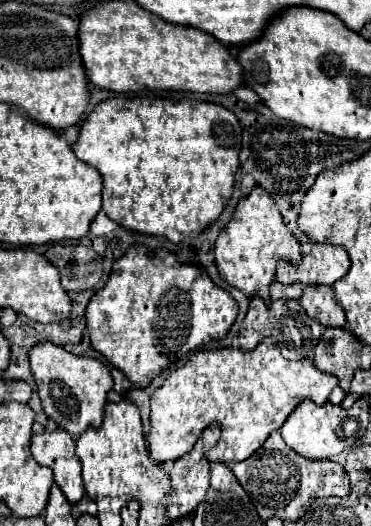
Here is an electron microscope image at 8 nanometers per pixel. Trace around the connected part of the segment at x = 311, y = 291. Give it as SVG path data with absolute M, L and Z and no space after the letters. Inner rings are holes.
M304 285L300 303L304 311L316 319L320 319L322 325L328 327L344 327L344 309L336 305L336 297L332 293L330 285Z

